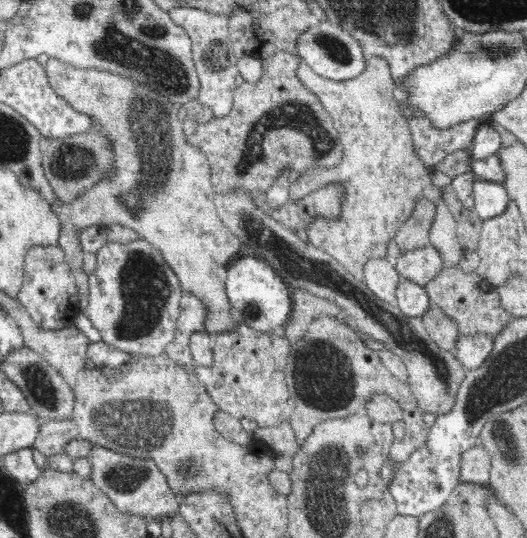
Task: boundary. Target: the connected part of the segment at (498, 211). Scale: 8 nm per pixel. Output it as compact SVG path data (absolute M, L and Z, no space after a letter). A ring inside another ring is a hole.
M476 178L473 182L474 213L482 221L502 216L510 204L509 194L503 183Z

